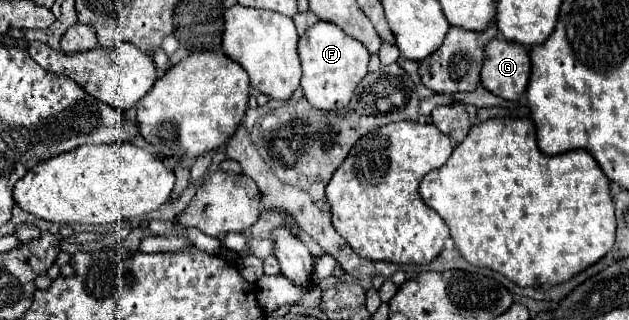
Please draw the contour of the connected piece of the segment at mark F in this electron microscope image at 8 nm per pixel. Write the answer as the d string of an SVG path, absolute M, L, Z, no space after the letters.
M317 22L299 38L299 58L303 66L301 88L309 104L319 110L345 108L351 102L359 82L365 78L369 64L367 48L331 22Z

